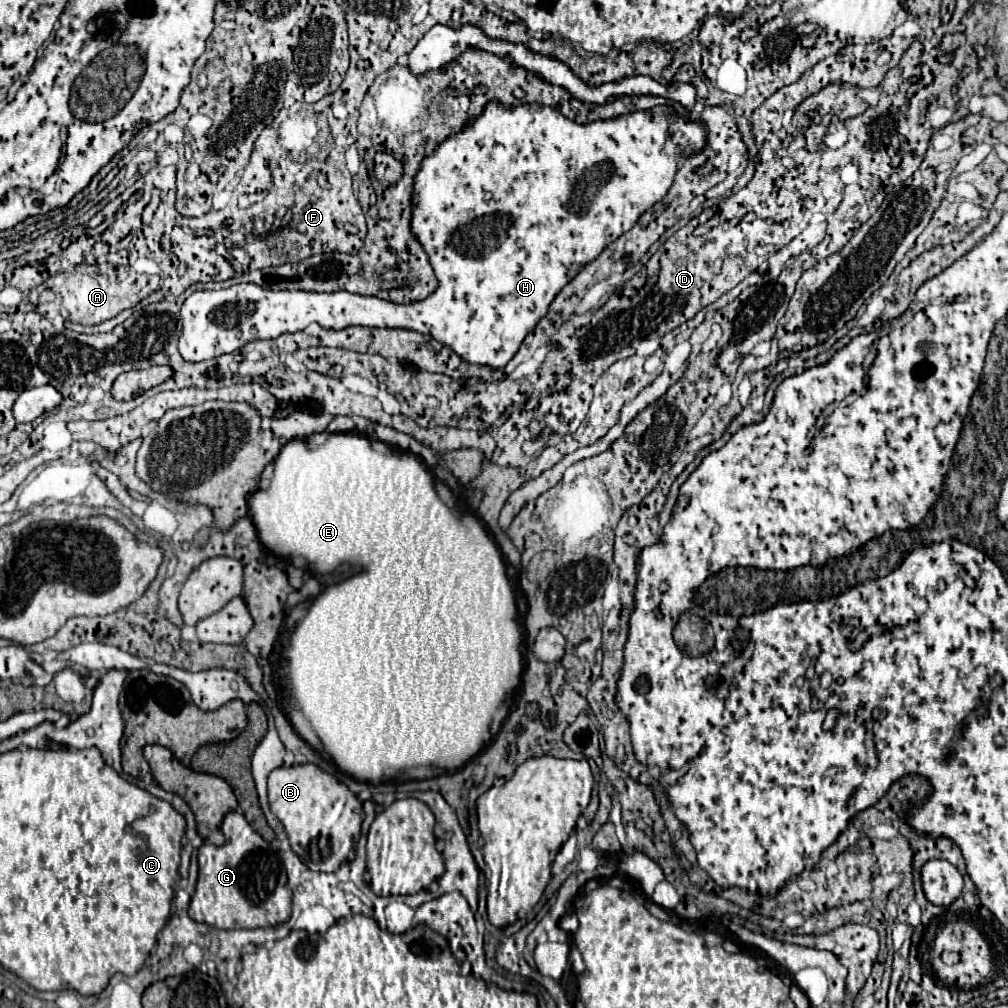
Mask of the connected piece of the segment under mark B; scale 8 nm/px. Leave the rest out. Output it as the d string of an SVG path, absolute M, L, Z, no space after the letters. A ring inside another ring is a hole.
M296 764L288 768L280 766L272 770L268 776L268 800L270 810L286 830L292 850L306 866L316 864L312 850L316 850L318 838L318 872L336 872L360 838L360 826L364 820L362 802L348 790L344 782L320 770L316 764Z

